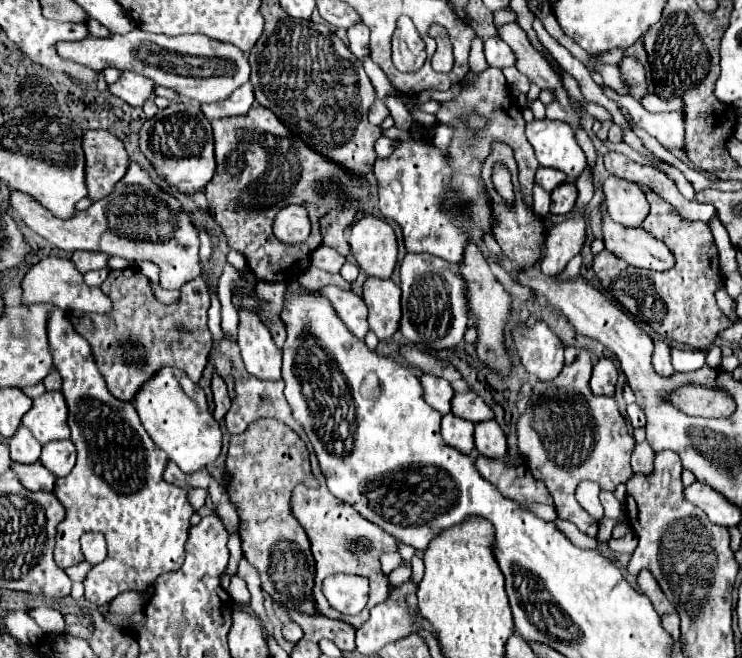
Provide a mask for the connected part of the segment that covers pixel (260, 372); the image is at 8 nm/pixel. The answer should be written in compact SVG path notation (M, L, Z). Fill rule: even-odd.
M241 313L237 345L251 375L269 381L281 379L281 351L275 347L269 329L253 313Z

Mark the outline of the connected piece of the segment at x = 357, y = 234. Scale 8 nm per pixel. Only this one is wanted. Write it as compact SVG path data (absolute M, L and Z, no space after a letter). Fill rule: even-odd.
M365 215L351 225L351 253L369 277L389 279L397 263L397 237L393 227L379 217Z

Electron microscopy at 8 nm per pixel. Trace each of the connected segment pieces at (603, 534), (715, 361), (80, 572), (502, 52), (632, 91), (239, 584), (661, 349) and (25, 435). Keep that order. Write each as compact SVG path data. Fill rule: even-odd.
M601 519L599 521L599 543L605 543L609 541L609 535L611 535L611 529L617 525L617 521L611 521L611 519Z
M712 345L706 353L706 364L713 369L721 369L722 350L717 345Z
M83 561L83 563L79 563L79 565L73 565L73 567L67 567L65 571L69 573L69 579L71 579L71 581L85 581L87 573L91 571L91 565L89 565L87 561Z
M499 37L485 41L485 57L491 67L499 67L499 69L513 67L517 63L513 49L505 41L501 41Z
M627 55L627 57L621 59L619 69L623 73L623 81L625 81L625 87L627 87L629 95L633 99L641 101L649 93L649 85L647 85L647 79L645 79L645 69L639 63L639 59Z
M237 575L231 577L231 585L229 585L227 593L231 595L233 601L243 601L243 603L249 601L249 591L245 587L245 581L241 577L237 577Z
M655 339L655 353L653 353L653 367L659 375L669 377L673 373L673 365L671 365L671 349L665 341Z
M25 425L17 429L17 433L9 441L11 449L11 461L15 463L35 463L41 455L41 443L35 441L35 437L27 431Z

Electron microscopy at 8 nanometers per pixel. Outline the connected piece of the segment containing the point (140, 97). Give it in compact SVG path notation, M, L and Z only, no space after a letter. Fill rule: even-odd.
M123 71L121 77L113 85L109 85L109 93L123 99L131 107L141 107L145 99L153 93L153 87L155 83L151 79L131 71Z

